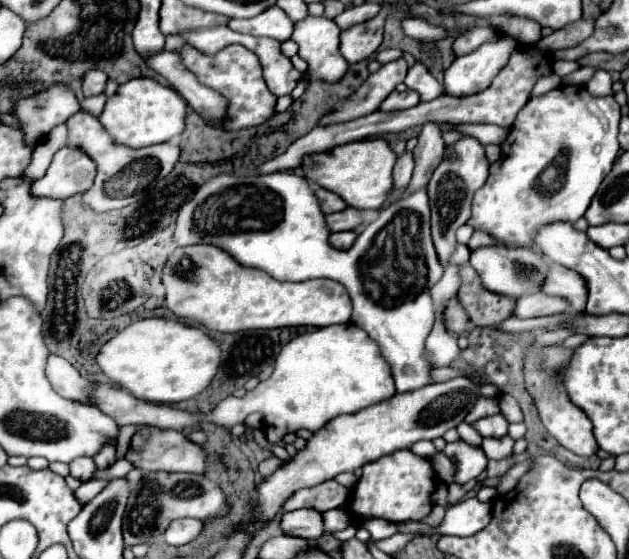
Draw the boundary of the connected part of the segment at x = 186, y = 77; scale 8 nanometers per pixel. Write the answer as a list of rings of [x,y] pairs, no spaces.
[[[161,51],[155,57],[149,57],[147,65],[161,73],[203,119],[209,119],[211,123],[223,119],[227,101],[213,89],[201,85],[195,75],[183,67],[175,53]]]

